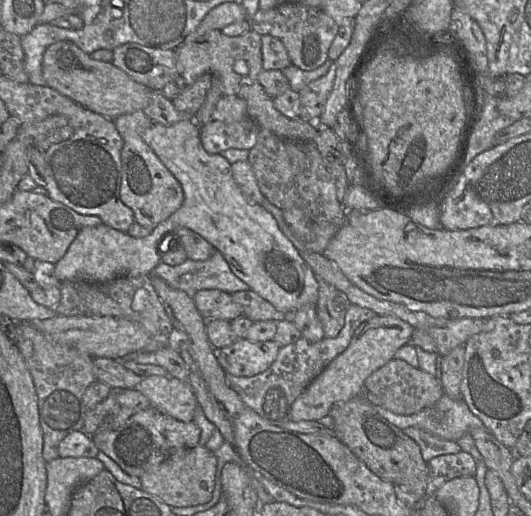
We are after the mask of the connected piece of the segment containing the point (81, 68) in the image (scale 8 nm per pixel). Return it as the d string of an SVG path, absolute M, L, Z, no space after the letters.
M61 40L46 48L43 53L42 74L47 86L112 120L121 115L143 111L149 104L152 92L112 62L93 59L70 40Z

